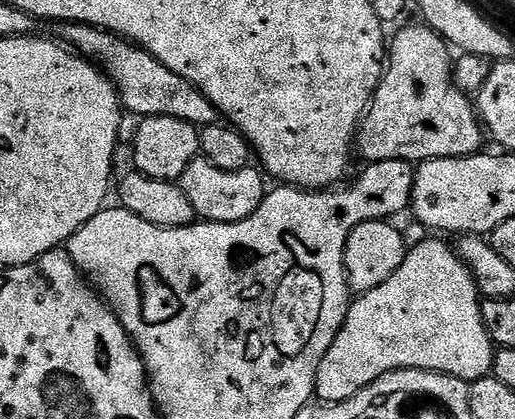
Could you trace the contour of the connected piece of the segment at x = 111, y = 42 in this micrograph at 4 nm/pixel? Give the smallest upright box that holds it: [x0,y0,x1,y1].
[58,24,220,126]

